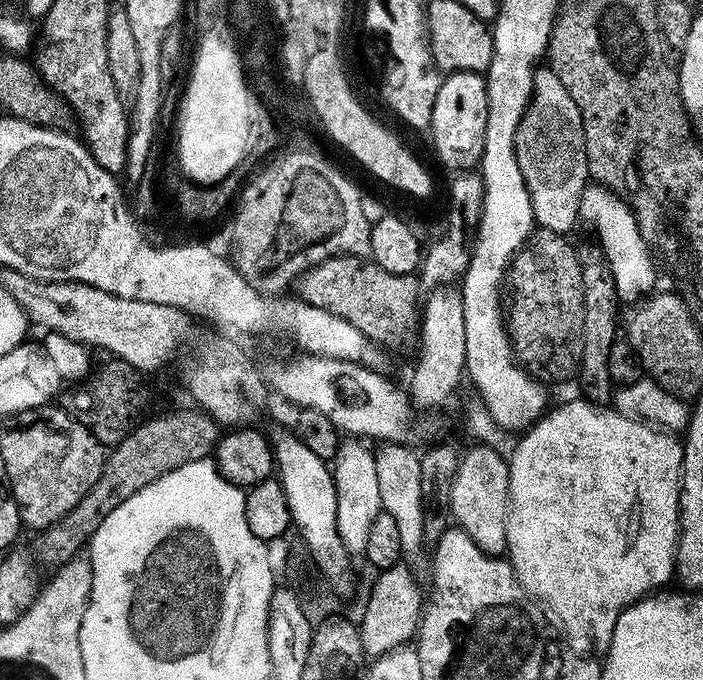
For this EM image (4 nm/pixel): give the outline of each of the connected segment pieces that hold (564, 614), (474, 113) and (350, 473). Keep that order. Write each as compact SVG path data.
M577 398L569 404L560 404L556 409L554 408L545 411L544 415L517 439L521 440L517 442L516 449L508 460L510 498L508 499L506 559L516 571L518 582L526 589L528 595L543 602L547 611L557 621L560 619L564 623L565 633L573 632L578 639L593 644L594 647L600 648L599 650L606 650L614 638L614 626L618 626L618 618L622 610L626 610L643 596L663 589L667 585L664 583L670 578L673 579L676 570L676 546L680 543L680 481L684 474L684 445L671 431L583 398Z
M449 72L441 82L434 100L432 148L436 156L452 172L459 174L475 169L484 153L486 114L488 113L488 82L479 72Z
M364 442L341 443L340 450L336 454L332 477L336 483L336 521L340 537L349 553L363 553L370 538L370 526L374 518L380 516L380 495L378 494L378 470L373 449L367 448Z

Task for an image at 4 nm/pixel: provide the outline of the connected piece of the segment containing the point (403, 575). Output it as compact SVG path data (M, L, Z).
M401 562L394 567L381 569L370 590L358 624L363 650L367 657L375 658L392 649L407 645L418 632L424 609L424 597L413 572Z

